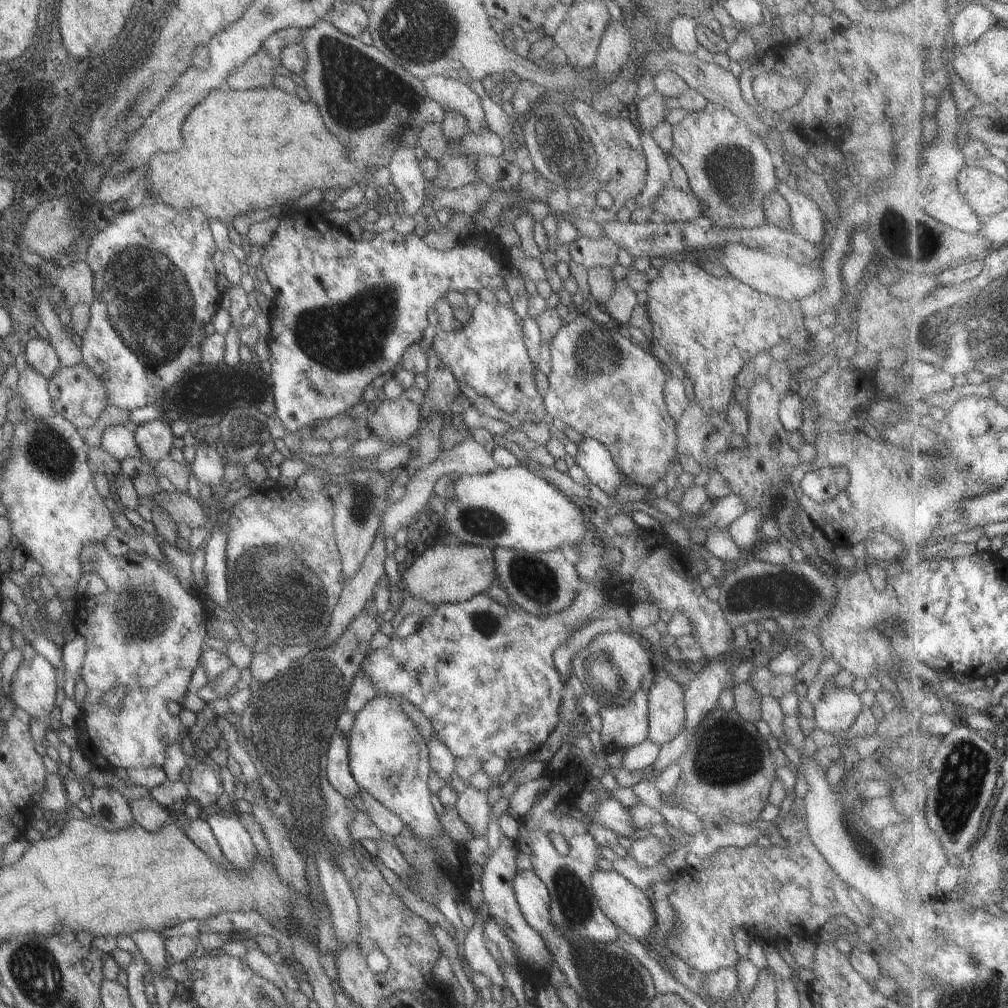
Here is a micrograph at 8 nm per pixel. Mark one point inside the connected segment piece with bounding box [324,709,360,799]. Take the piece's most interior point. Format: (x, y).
(336, 770)

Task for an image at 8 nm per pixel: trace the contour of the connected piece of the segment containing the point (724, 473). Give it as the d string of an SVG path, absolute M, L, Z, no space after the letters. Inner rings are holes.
M757 376L754 384L749 388L746 414L747 425L745 446L743 448L726 449L714 457L713 472L721 475L727 483L731 493L745 500L746 510L757 509L764 499L764 495L776 491L772 504L776 498L783 496L784 478L789 470L800 464L796 452L788 444L789 433L783 429L778 420L778 402L780 397L772 390L766 378Z

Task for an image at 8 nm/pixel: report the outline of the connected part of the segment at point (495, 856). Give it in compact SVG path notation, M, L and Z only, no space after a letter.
M503 833L500 834L497 848L491 852L491 855L486 858L485 864L482 866L482 874L477 880L481 883L483 892L482 902L489 910L489 916L499 922L499 926L503 928L503 932L507 934L507 938L513 942L515 952L519 954L519 960L525 962L531 969L537 966L537 969L544 968L550 970L549 956L547 956L547 948L541 941L541 938L535 933L531 926L523 920L517 908L515 898L513 896L513 888L511 888L511 880L515 875L516 869L514 866L515 857L518 852L516 842L507 838Z

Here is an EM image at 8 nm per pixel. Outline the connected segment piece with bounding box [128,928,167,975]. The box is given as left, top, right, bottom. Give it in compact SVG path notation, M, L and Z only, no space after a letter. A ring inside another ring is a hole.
M139 928L133 930L129 934L129 938L133 941L137 947L137 951L143 954L147 966L149 966L149 974L165 974L165 952L163 947L163 939L160 932L154 932L147 928Z

